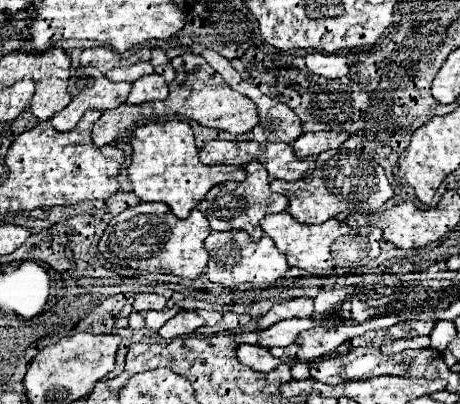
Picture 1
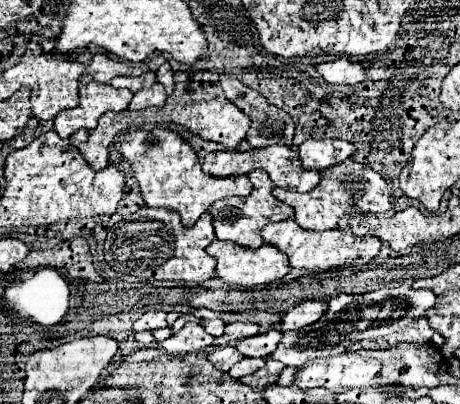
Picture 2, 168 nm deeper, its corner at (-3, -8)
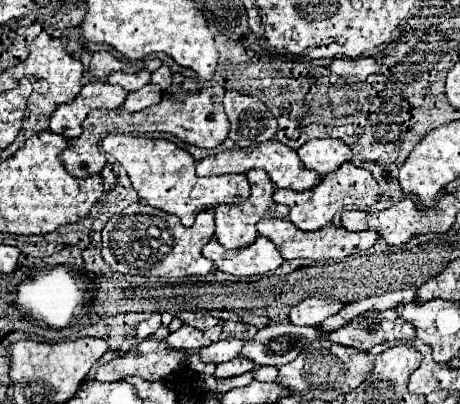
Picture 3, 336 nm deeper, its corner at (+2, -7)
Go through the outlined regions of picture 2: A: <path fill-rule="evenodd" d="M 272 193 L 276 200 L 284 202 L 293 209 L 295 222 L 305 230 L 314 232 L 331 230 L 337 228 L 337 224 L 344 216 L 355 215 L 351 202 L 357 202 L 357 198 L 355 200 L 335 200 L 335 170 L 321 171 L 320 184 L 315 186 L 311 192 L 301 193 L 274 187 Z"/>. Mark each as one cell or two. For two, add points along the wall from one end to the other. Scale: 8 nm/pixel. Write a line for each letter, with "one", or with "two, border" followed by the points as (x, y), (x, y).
A: one

